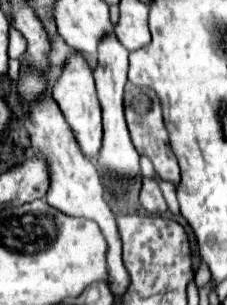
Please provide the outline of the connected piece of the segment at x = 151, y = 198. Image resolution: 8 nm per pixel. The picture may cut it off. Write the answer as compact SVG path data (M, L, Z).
M144 177L142 179L140 203L146 209L146 213L152 213L152 215L164 215L168 211L168 205L166 205L164 195L158 185L158 177Z

